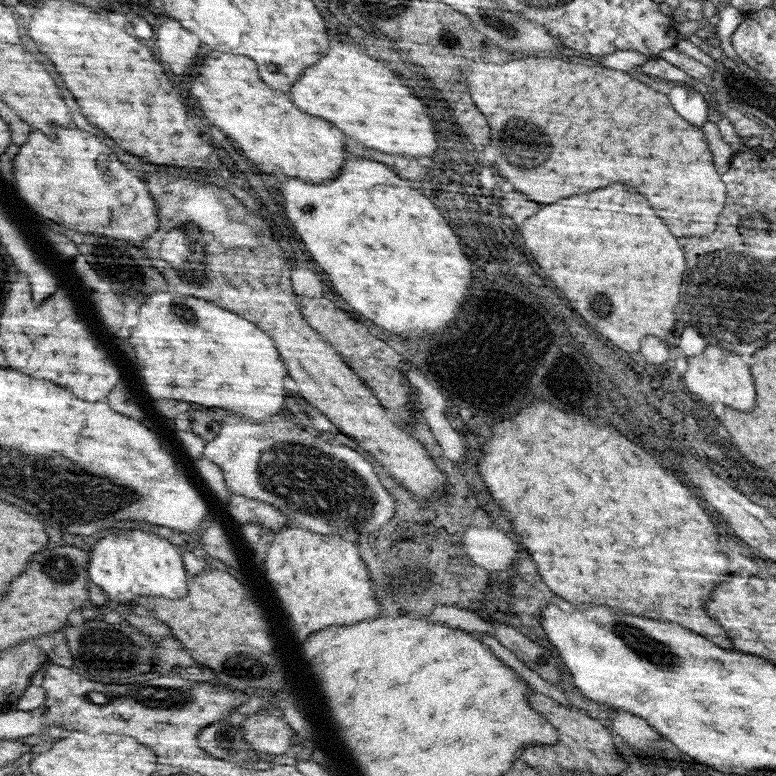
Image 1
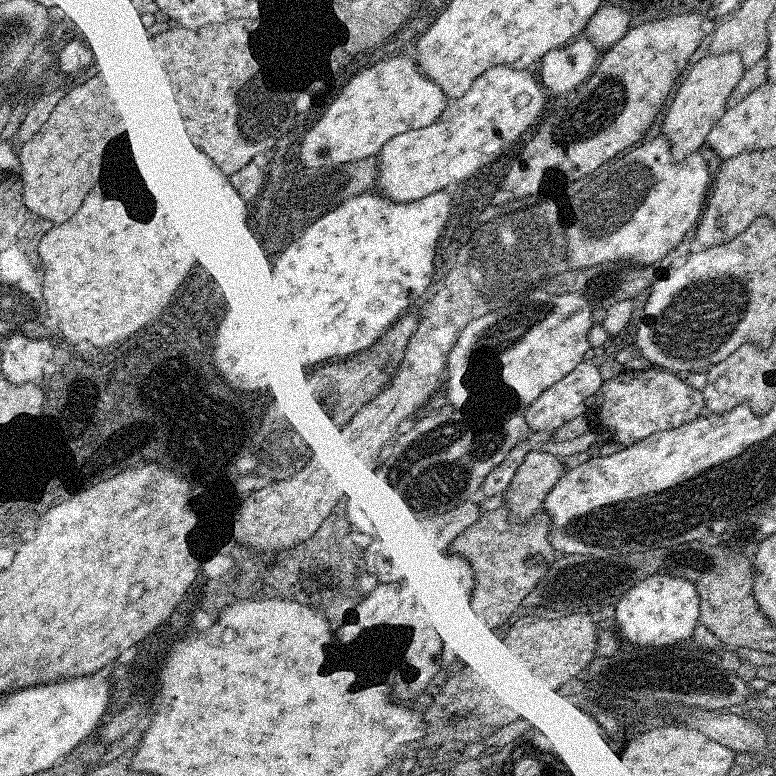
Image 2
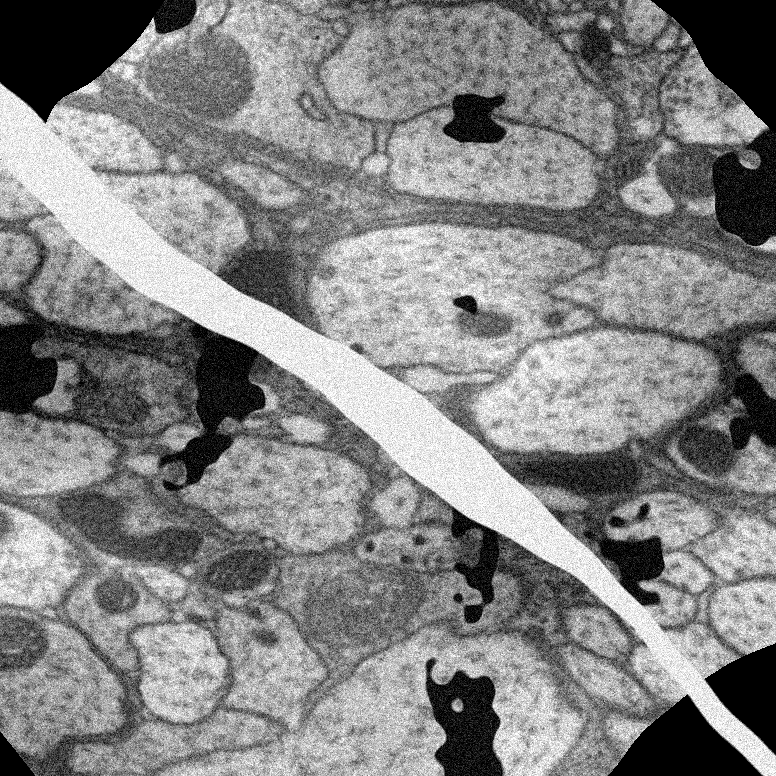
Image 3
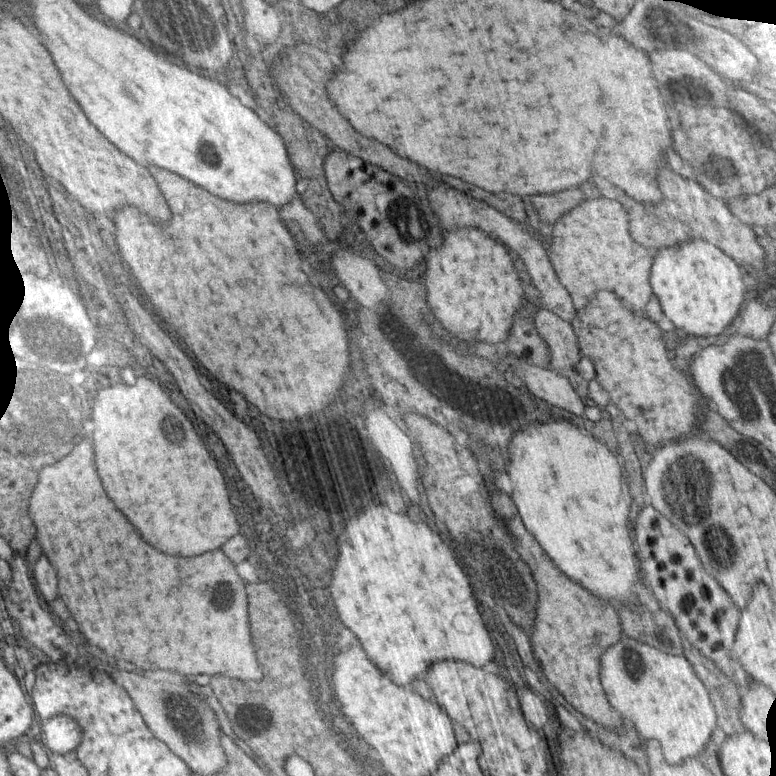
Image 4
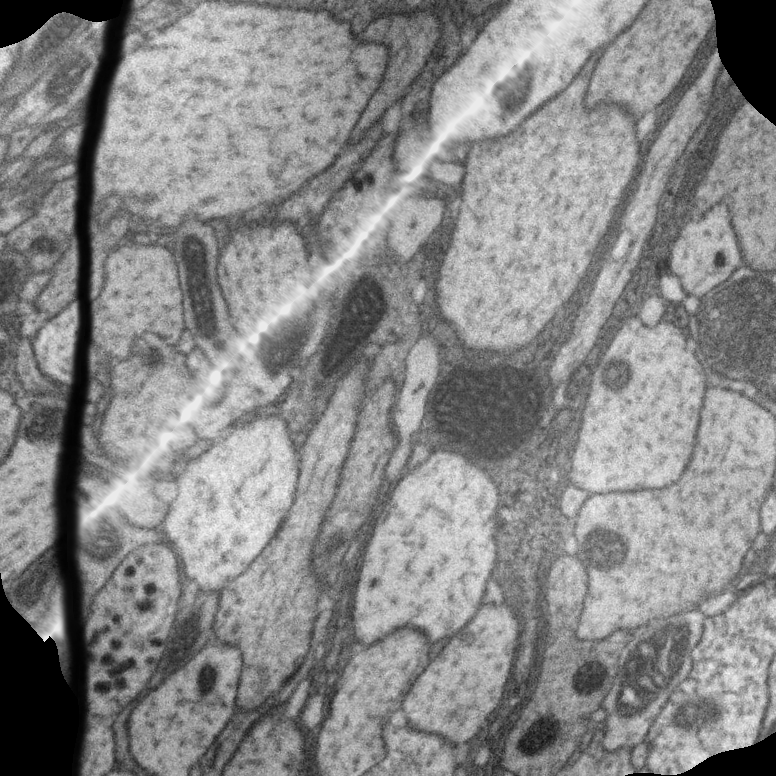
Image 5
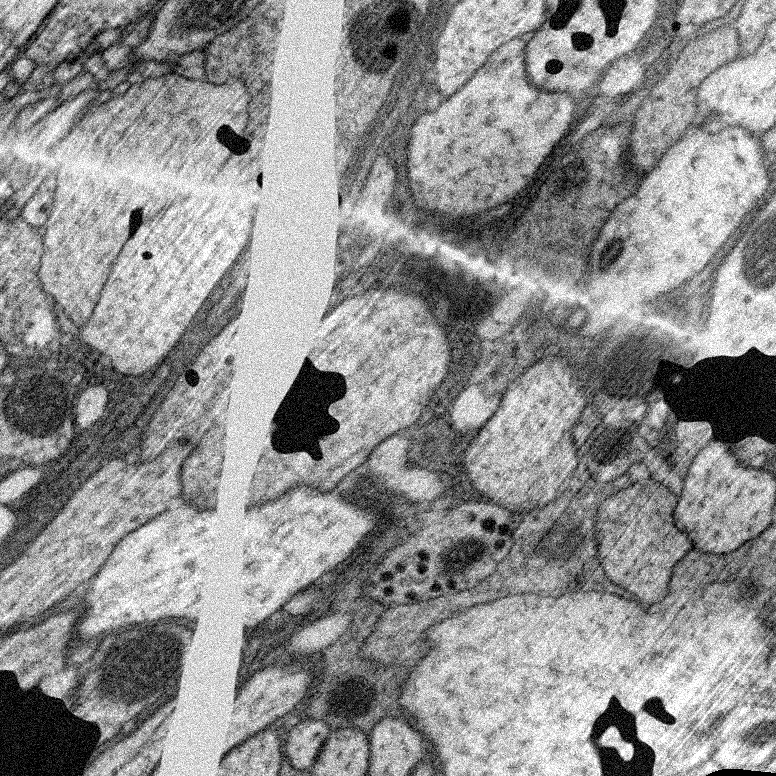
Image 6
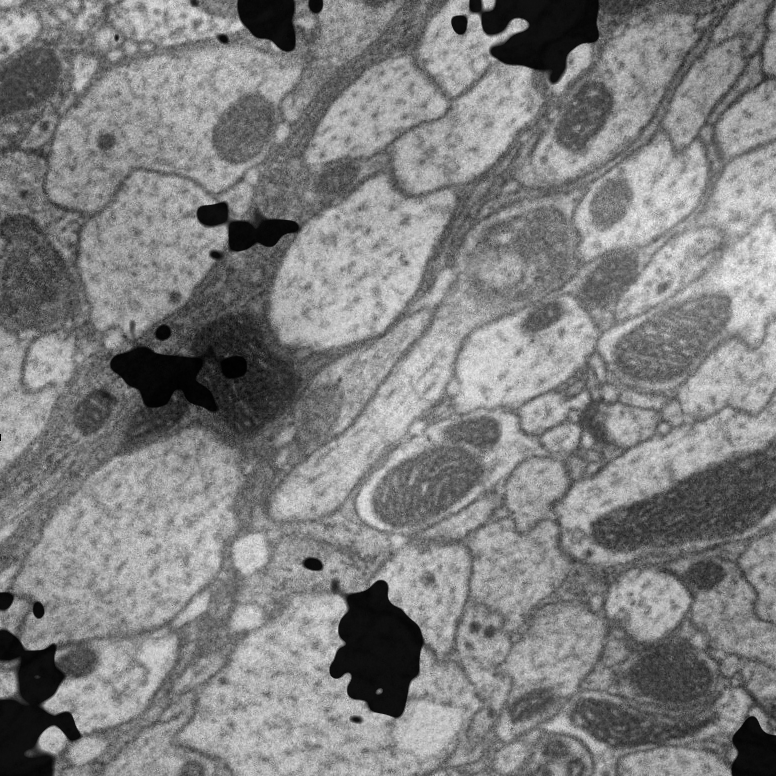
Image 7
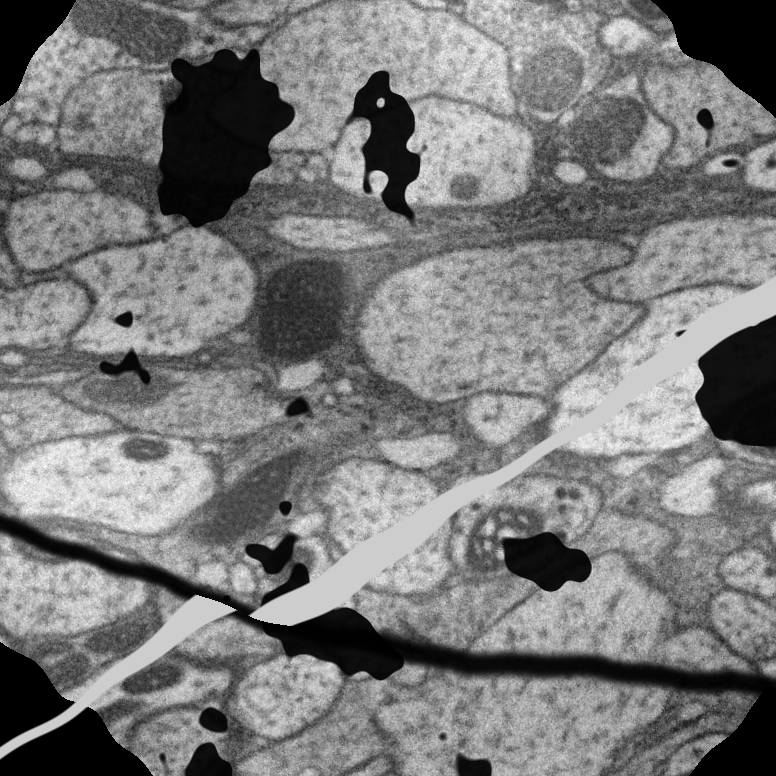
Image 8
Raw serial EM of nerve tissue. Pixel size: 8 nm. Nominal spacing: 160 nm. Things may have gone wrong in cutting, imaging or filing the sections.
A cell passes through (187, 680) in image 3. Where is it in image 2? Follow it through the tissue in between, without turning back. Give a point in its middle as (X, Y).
(660, 611)

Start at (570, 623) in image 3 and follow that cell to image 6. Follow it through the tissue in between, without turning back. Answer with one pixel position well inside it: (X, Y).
(395, 748)

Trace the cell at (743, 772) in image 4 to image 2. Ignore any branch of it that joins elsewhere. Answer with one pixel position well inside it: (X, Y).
(758, 123)

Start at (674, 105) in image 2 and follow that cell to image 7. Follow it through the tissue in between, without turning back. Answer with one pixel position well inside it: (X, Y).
(703, 84)

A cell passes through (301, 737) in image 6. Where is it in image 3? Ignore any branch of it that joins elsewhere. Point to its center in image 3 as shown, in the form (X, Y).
(684, 569)

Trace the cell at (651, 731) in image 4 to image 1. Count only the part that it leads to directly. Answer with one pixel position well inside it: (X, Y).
(68, 175)

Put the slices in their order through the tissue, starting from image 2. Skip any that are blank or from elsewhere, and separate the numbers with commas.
2, 7, 1, 5, 4, 8, 6, 3

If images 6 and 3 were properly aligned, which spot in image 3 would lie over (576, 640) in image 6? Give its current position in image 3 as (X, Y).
(409, 691)

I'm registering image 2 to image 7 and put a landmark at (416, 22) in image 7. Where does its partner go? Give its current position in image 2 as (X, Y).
(436, 8)

